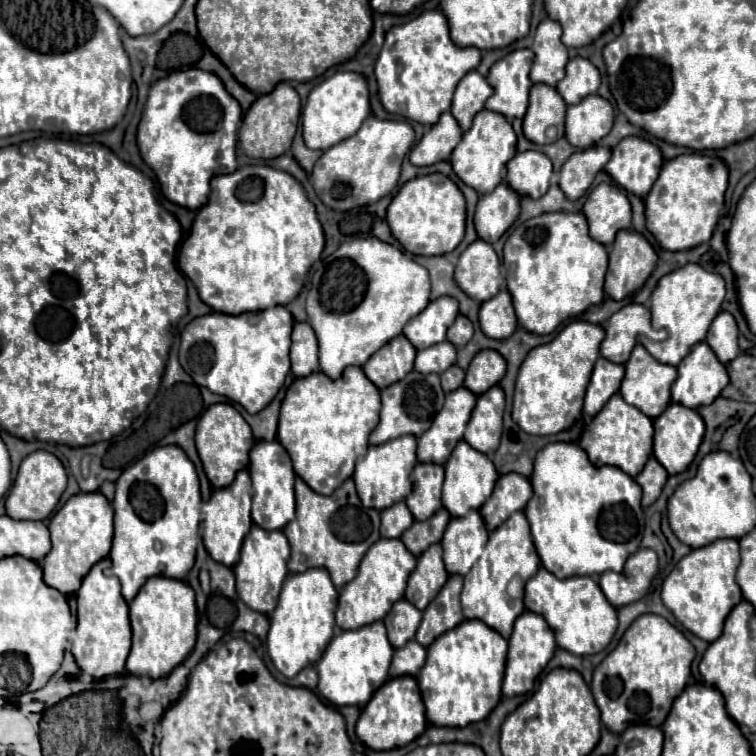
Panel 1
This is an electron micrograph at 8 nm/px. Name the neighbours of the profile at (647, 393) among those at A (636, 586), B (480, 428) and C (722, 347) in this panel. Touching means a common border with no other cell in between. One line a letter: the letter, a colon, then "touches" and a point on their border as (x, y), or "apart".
A: apart
B: apart
C: apart

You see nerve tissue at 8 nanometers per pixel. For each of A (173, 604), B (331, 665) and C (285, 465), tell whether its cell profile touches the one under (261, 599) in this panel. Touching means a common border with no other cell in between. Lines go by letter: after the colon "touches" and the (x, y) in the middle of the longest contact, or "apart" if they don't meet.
A: apart
B: apart
C: touches (266, 529)

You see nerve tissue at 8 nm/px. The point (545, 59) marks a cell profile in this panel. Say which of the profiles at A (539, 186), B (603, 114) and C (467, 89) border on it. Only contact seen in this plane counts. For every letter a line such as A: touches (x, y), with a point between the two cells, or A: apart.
A: apart
B: apart
C: apart

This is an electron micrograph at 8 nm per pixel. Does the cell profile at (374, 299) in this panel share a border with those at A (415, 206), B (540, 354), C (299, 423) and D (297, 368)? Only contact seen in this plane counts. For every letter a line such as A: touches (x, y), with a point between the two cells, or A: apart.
A: touches (404, 251)
B: apart
C: touches (341, 373)
D: touches (317, 342)

